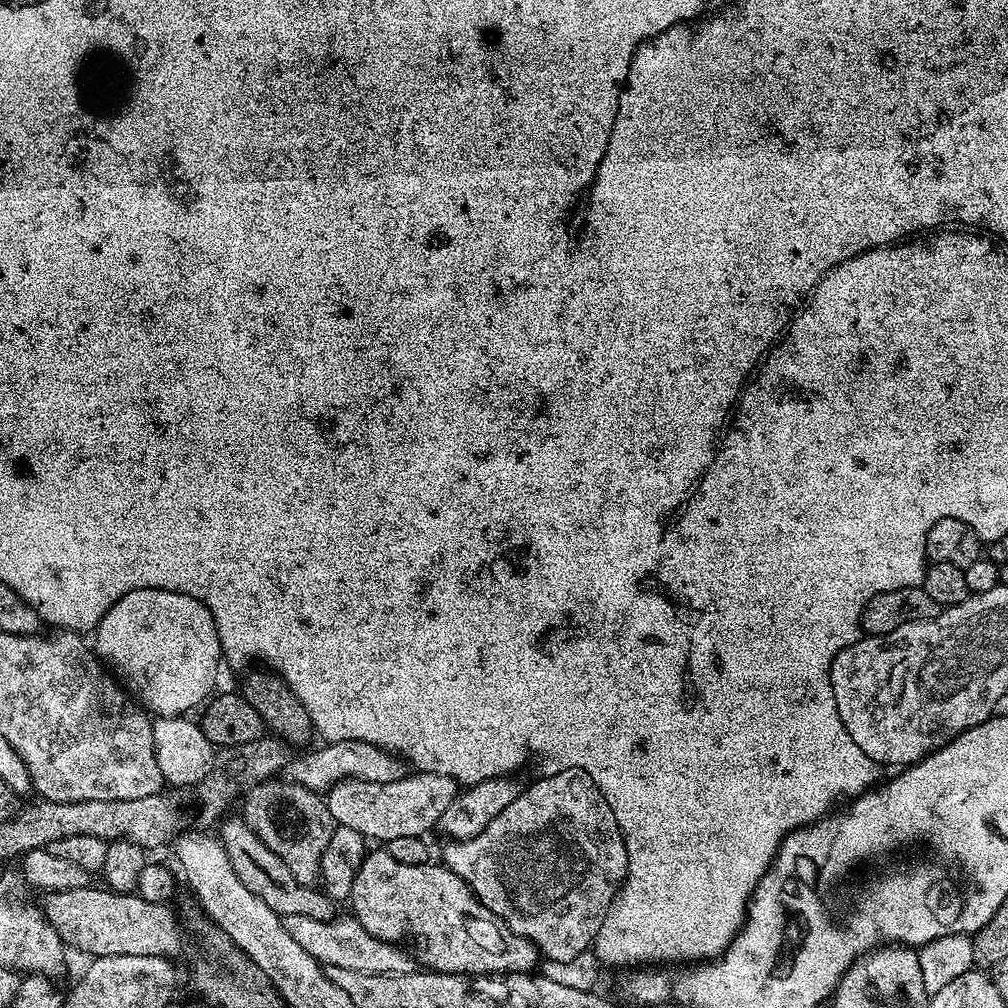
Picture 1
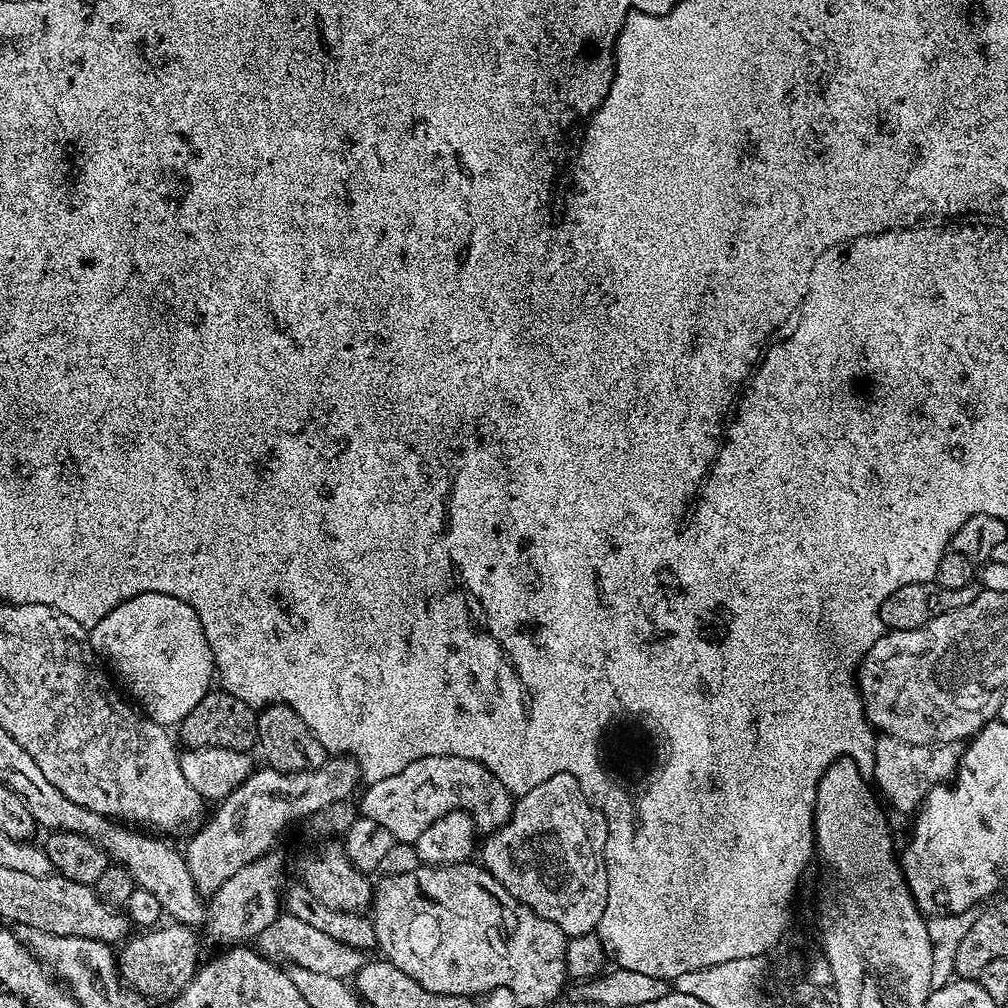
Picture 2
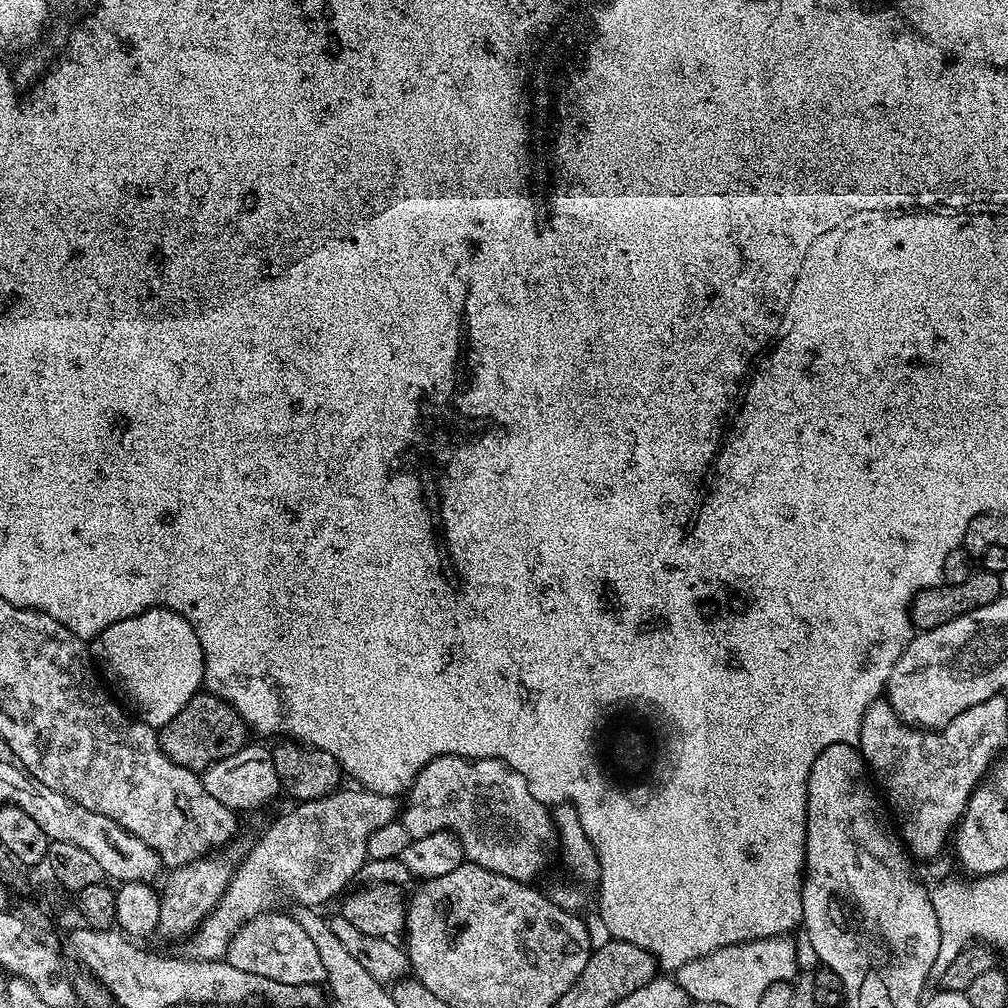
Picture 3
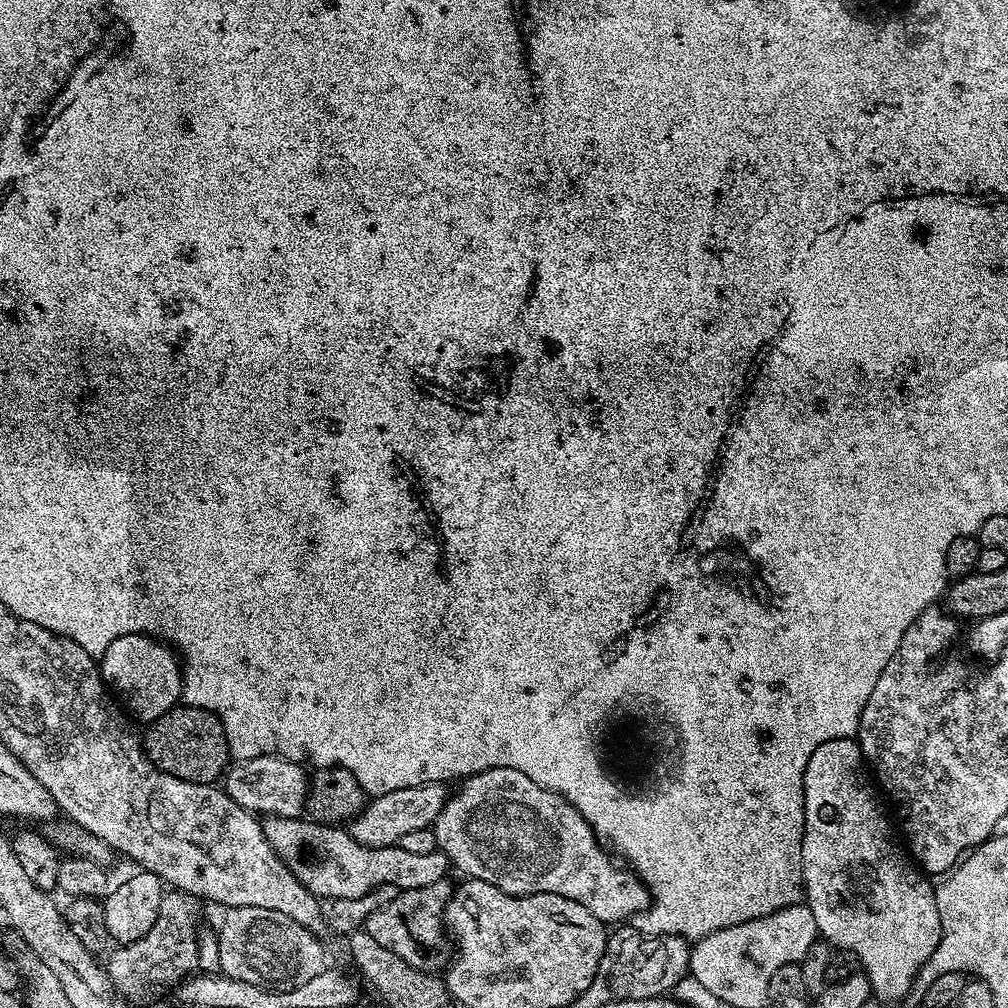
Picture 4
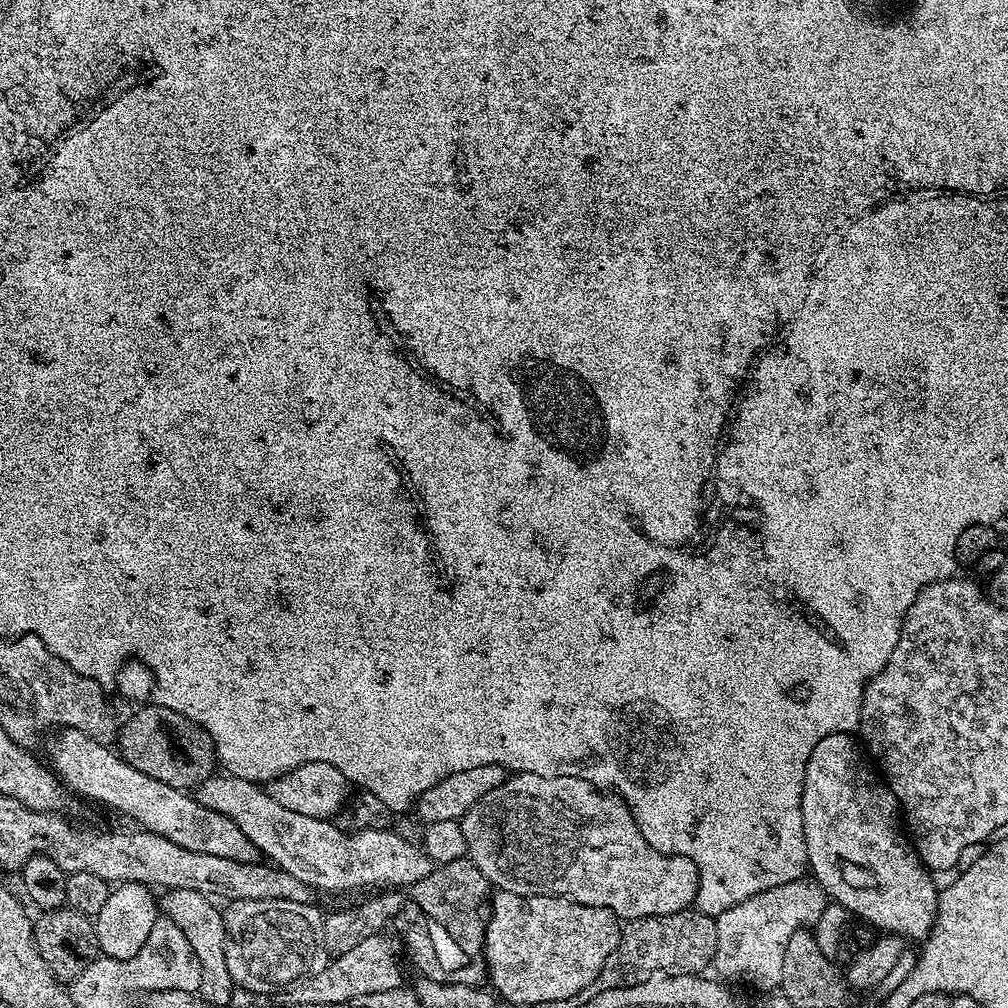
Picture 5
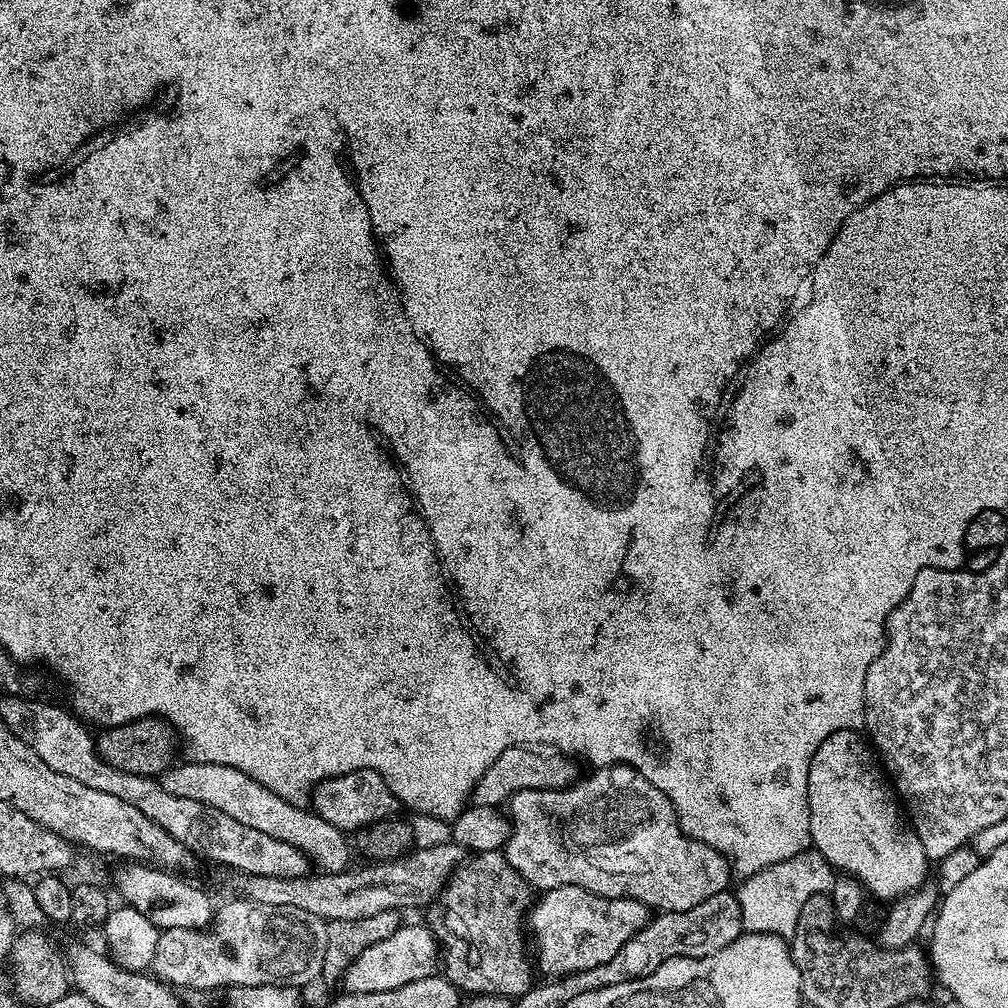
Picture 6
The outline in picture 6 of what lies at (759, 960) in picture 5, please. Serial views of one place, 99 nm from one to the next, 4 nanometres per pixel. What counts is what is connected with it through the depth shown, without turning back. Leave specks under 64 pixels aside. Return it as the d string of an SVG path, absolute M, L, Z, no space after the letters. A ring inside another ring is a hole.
M813 848L745 877L738 890L736 889L742 928L747 932L770 933L773 936L790 938L796 932L803 903L810 897L831 893L837 877L836 870L825 856Z

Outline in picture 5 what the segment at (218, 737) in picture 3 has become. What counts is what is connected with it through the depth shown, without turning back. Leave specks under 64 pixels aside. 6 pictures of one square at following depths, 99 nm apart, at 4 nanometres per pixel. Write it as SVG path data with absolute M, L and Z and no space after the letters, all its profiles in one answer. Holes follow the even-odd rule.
M155 702L137 708L140 709L125 724L123 721L119 725L114 741L120 756L134 766L134 770L142 770L142 774L158 778L158 782L166 782L166 786L185 790L195 789L217 771L216 747L198 722L190 722L186 714L166 710L166 706Z

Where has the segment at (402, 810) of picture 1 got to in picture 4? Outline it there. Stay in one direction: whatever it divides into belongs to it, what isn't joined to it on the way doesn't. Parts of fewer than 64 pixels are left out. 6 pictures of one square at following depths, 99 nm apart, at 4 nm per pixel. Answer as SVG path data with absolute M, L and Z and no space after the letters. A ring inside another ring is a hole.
M491 768L479 772L467 777L460 786L457 792L455 789L454 794L449 795L434 825L437 849L448 855L455 871L457 868L465 872L465 877L490 882L490 886L498 886L498 890L511 896L545 892L570 898L570 902L586 906L586 910L590 910L590 914L605 926L631 921L633 916L648 907L648 888L639 876L627 867L619 868L608 857L609 849L598 839L586 818L582 818L580 811L564 796L538 786L538 782L530 782L522 770L513 768Z

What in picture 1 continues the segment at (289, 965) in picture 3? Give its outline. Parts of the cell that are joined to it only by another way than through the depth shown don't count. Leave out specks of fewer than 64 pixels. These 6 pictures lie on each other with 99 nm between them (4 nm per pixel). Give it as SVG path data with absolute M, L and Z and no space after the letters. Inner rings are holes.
M294 914L283 917L283 922L290 937L322 966L342 966L342 970L358 970L366 974L402 974L413 971L413 957L408 957L400 949L399 943L374 938L374 934L367 932L351 914L340 914L330 920L302 918L302 914Z

